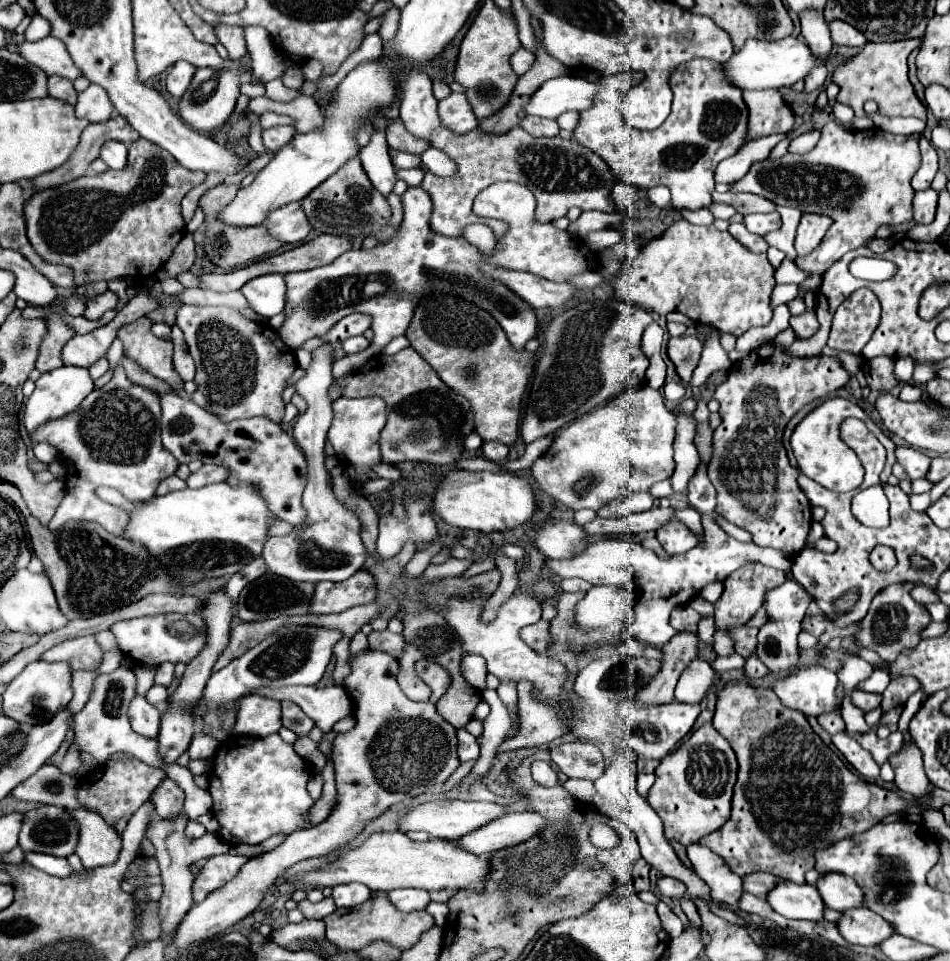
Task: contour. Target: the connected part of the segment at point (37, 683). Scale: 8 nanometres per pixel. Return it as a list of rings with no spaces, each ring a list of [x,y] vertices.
[[[35,661],[27,665],[7,687],[3,693],[3,715],[29,725],[49,723],[59,709],[65,709],[71,701],[71,669],[67,663],[45,663]]]

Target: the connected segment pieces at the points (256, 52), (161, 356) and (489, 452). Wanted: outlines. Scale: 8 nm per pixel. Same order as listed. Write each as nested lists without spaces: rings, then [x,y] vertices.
[[[245,27],[247,51],[251,57],[251,83],[269,83],[283,73],[281,53],[263,27]]]
[[[143,316],[133,323],[123,325],[117,337],[123,341],[125,357],[139,363],[151,375],[167,381],[171,389],[179,387],[183,381],[173,369],[173,343],[157,339],[151,331],[151,319]]]
[[[487,441],[487,443],[483,443],[481,449],[483,449],[483,455],[485,455],[489,461],[495,461],[495,463],[505,461],[507,451],[509,451],[509,447],[503,445],[503,443],[499,443],[499,441]]]

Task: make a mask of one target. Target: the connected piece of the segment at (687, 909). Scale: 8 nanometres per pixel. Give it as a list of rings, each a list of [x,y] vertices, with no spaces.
[[[683,897],[683,899],[681,899],[681,909],[683,909],[683,913],[689,917],[689,921],[693,921],[693,923],[697,923],[697,925],[701,927],[701,919],[699,919],[699,915],[697,915],[697,907],[695,907],[695,903],[693,903],[691,899]]]

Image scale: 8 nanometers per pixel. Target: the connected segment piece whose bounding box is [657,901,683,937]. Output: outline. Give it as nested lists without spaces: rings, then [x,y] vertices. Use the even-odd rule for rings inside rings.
[[[659,901],[657,903],[657,913],[659,913],[659,917],[661,917],[661,921],[663,921],[663,929],[671,935],[671,937],[677,937],[681,931],[683,931],[683,923],[681,923],[681,919],[663,903],[663,901]]]

